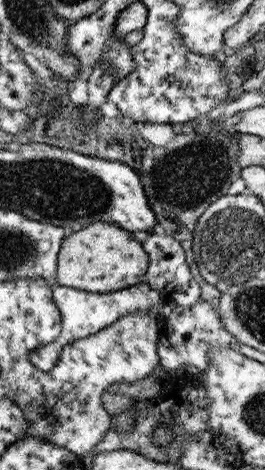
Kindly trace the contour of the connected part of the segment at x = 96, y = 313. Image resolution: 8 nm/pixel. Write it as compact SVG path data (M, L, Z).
M145 282L129 286L129 288L123 290L110 291L107 294L89 293L88 291L73 289L69 286L60 286L55 283L52 292L53 301L61 314L61 332L52 343L40 346L30 353L31 362L41 372L47 373L56 365L63 346L71 344L74 340L79 340L79 338L103 332L106 328L119 322L121 316L129 316L129 313L145 311L146 313L151 313L151 316L155 318L155 322L159 322L162 325L160 323L160 310L164 305L164 300L161 299L161 295L157 291L149 289Z

